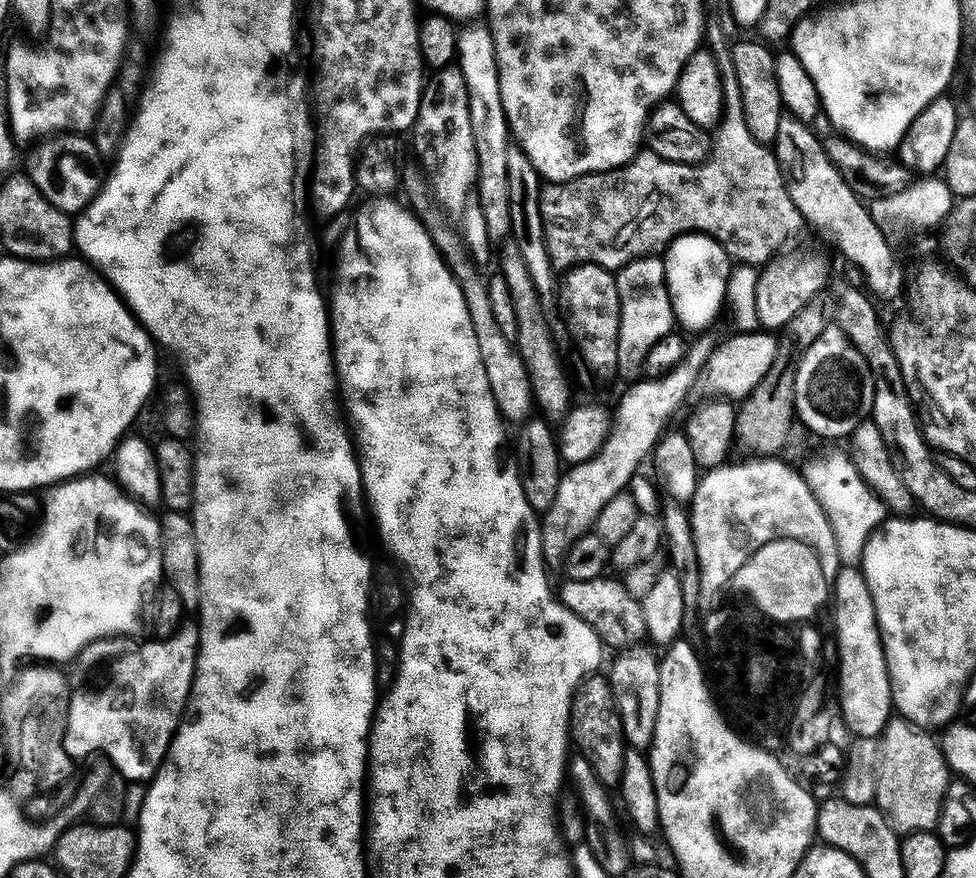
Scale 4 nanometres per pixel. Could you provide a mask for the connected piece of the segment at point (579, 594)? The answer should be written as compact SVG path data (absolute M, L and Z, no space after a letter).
M603 576L592 581L565 581L558 598L562 605L574 613L580 620L587 622L608 646L624 638L630 646L636 646L647 639L647 622L643 603L629 594L619 579L610 580Z

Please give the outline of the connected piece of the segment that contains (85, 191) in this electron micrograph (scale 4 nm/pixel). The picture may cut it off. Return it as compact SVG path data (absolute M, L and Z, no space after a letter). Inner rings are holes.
M48 138L40 144L45 143L29 158L26 175L42 194L42 198L50 202L50 206L66 213L80 214L96 199L102 188L102 180L96 177L96 168L92 165L96 148L92 142L84 138L60 139L64 138Z

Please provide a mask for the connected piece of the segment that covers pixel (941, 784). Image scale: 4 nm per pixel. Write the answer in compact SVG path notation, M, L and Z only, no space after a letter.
M896 718L889 721L888 728L882 737L880 748L883 762L877 779L875 803L906 834L930 832L939 825L940 810L943 808L944 797L952 783L952 769L944 756L943 747L937 739L934 741L928 736L931 735L919 732L903 719Z

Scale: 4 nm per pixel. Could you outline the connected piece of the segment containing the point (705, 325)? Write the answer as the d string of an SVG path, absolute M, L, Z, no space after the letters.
M689 234L686 236L678 236L672 242L670 250L678 257L678 292L676 294L675 319L678 321L679 327L684 327L685 333L698 332L704 334L712 327L720 316L720 311L725 310L728 298L728 280L732 276L734 269L734 260L730 253L724 248L724 245L713 240L710 236L702 236L699 234Z

